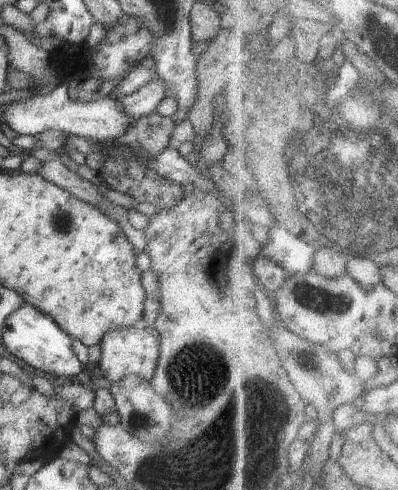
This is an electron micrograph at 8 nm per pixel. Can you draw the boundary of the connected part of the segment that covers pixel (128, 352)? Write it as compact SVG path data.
M154 327L114 328L104 334L100 348L101 359L94 369L101 377L108 378L110 382L118 382L124 377L134 375L150 383L158 364L160 334Z

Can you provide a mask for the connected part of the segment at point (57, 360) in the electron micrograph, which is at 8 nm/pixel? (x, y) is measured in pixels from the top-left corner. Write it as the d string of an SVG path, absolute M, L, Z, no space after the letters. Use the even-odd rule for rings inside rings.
M25 303L20 308L16 308L4 320L2 344L6 350L36 370L52 374L52 377L58 376L63 381L74 380L85 367L72 349L74 340L75 338L68 336L68 333L64 332L64 329L60 328L50 316L31 304Z

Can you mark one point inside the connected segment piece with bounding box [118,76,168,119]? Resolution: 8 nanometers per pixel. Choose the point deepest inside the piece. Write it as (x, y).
(144, 101)

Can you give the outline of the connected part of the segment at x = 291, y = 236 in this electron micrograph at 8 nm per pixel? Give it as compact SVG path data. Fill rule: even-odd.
M278 226L267 233L264 244L264 254L276 260L292 274L314 271L317 251L313 244L304 242L290 230L280 230Z

